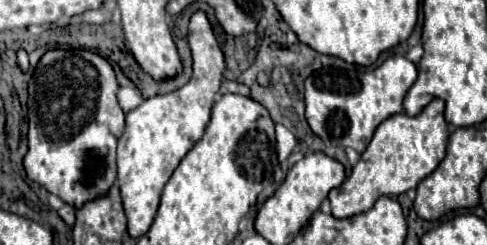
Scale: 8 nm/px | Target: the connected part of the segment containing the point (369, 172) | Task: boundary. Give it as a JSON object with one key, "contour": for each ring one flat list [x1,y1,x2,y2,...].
{"contour":[[430,101,422,113,410,117,398,113,382,121,362,153,360,161,352,169,352,175,336,189,330,191,328,199,332,203,332,215,346,219,368,211,382,195,400,195,414,189,426,175,430,175,446,155,448,145,448,123,444,119,444,101]]}

